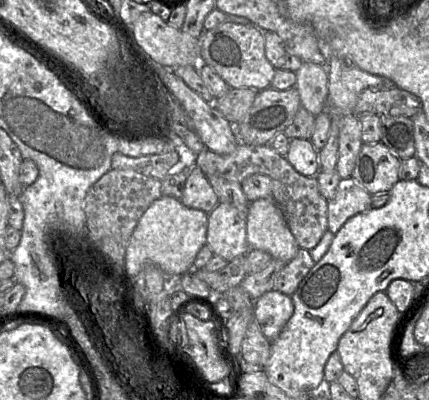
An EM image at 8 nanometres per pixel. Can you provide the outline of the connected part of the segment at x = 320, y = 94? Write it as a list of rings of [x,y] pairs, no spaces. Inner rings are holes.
[[[303,62],[296,73],[301,106],[314,116],[327,109],[328,74],[324,66]]]

